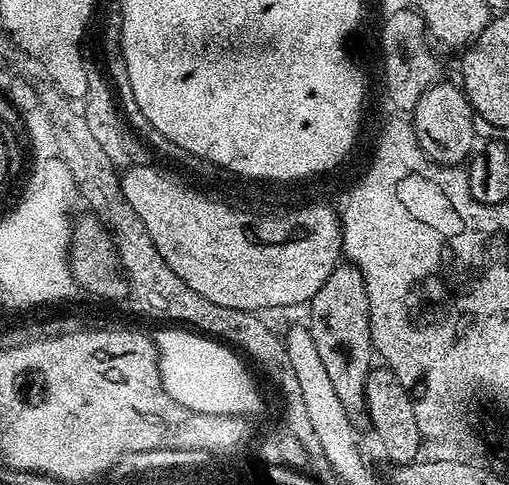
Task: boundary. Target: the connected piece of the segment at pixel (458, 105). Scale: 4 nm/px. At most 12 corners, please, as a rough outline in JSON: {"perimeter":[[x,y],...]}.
{"perimeter":[[437,82],[409,123],[432,164],[476,151],[477,117],[458,83]]}

